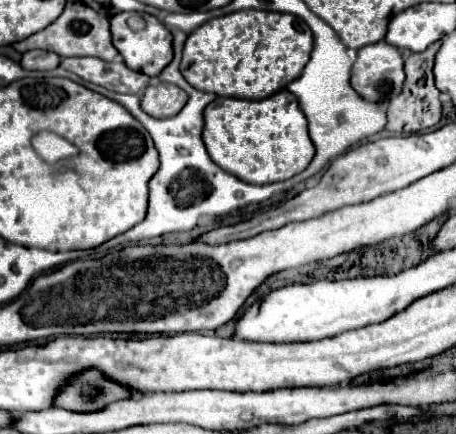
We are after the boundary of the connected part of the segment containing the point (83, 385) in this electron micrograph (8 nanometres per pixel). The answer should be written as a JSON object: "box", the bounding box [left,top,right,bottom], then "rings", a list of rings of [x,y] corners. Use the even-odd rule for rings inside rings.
{"box":[57,372,129,412],"rings":[[[85,372],[85,376],[79,376],[57,396],[57,408],[75,410],[75,412],[95,412],[105,408],[105,404],[111,404],[113,400],[121,400],[129,396],[125,388],[115,386],[111,380],[105,380],[101,372]]]}

